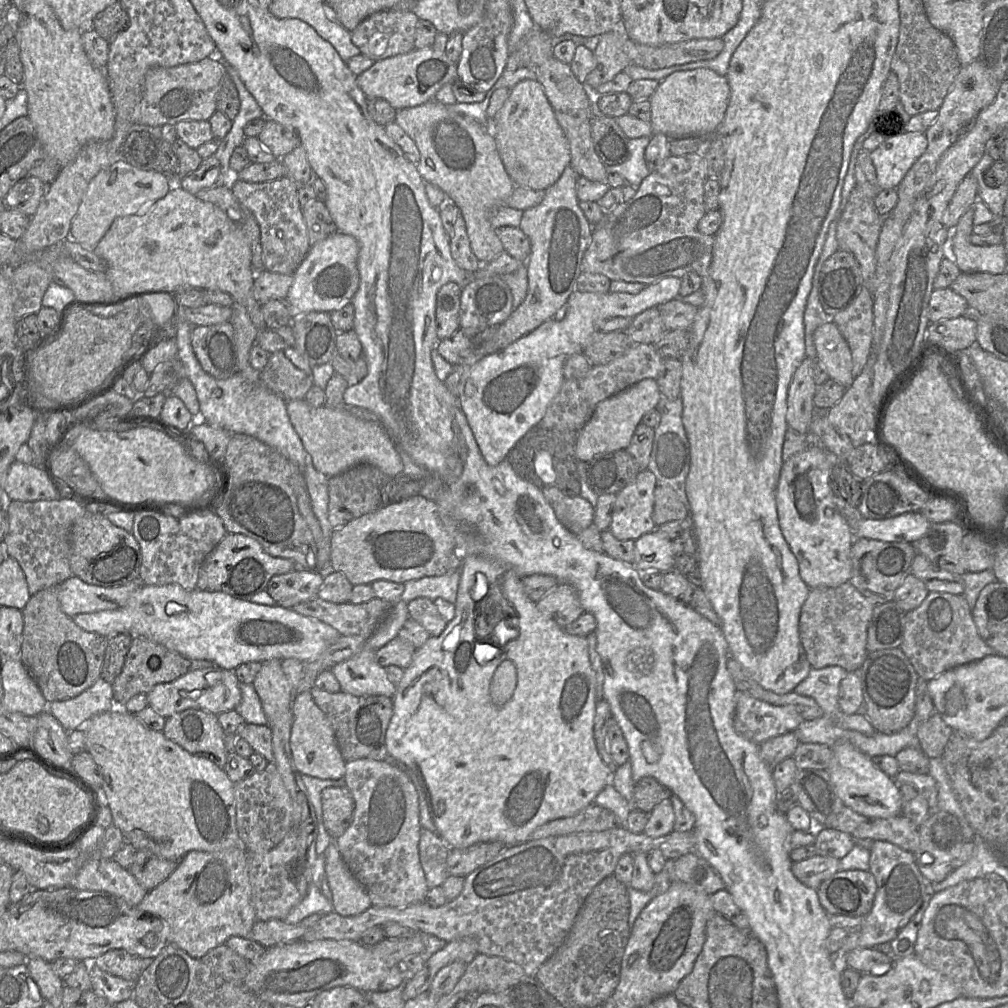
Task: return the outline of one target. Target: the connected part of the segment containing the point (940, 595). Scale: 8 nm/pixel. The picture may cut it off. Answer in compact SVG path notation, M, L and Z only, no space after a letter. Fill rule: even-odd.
M929 592L920 606L906 612L900 648L918 676L925 681L957 666L997 655L979 635L966 599L962 595L944 592Z

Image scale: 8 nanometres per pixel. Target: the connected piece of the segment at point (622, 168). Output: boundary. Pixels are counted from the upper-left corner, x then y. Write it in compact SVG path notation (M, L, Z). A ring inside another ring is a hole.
M649 137L629 139L628 159L622 164L607 166L606 171L621 175L625 179L626 184L630 184L633 188L638 189L643 179L651 171L645 160L645 150L649 142Z

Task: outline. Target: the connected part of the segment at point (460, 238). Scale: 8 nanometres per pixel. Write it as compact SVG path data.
M459 208L450 237L450 250L456 264L468 273L477 271L483 265L471 249L466 224Z

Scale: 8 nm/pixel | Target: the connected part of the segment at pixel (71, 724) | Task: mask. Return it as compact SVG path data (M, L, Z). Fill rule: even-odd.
M100 677L74 698L48 702L47 709L67 732L71 732L83 727L94 716L115 707L112 684Z

